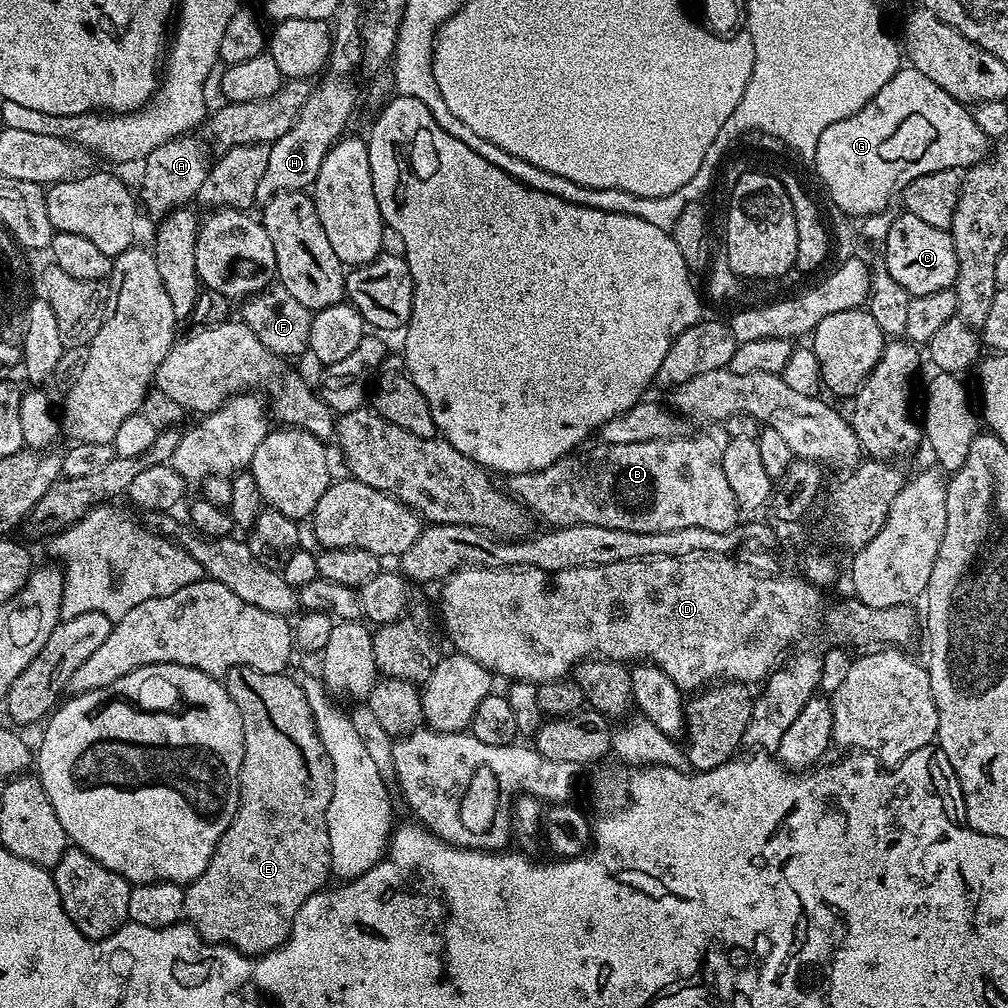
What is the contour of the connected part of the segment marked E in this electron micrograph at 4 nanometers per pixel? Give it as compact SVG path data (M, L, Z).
M246 666L232 668L222 683L227 688L234 706L238 706L238 714L242 718L244 727L244 757L240 767L240 798L236 802L236 813L230 822L230 826L222 834L222 838L216 843L216 849L212 852L210 862L198 878L194 878L191 884L184 888L184 916L187 923L202 939L210 944L226 944L229 948L237 948L246 956L263 956L265 952L280 947L286 943L288 935L292 933L294 918L306 902L306 898L313 892L321 891L329 883L332 876L332 855L330 854L330 834L326 826L326 810L330 806L330 798L334 790L334 778L332 777L332 763L322 746L322 742L316 733L316 723L312 720L312 711L306 702L306 694L302 694L299 683L291 680L284 672L259 672Z

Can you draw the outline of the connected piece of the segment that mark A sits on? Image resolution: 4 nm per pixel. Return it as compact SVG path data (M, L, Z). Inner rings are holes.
M183 134L175 136L170 142L158 146L149 156L144 157L144 177L140 180L138 200L150 215L163 218L176 208L185 207L189 202L196 200L196 192L206 182L206 174L210 167L210 156L205 141L196 134Z

